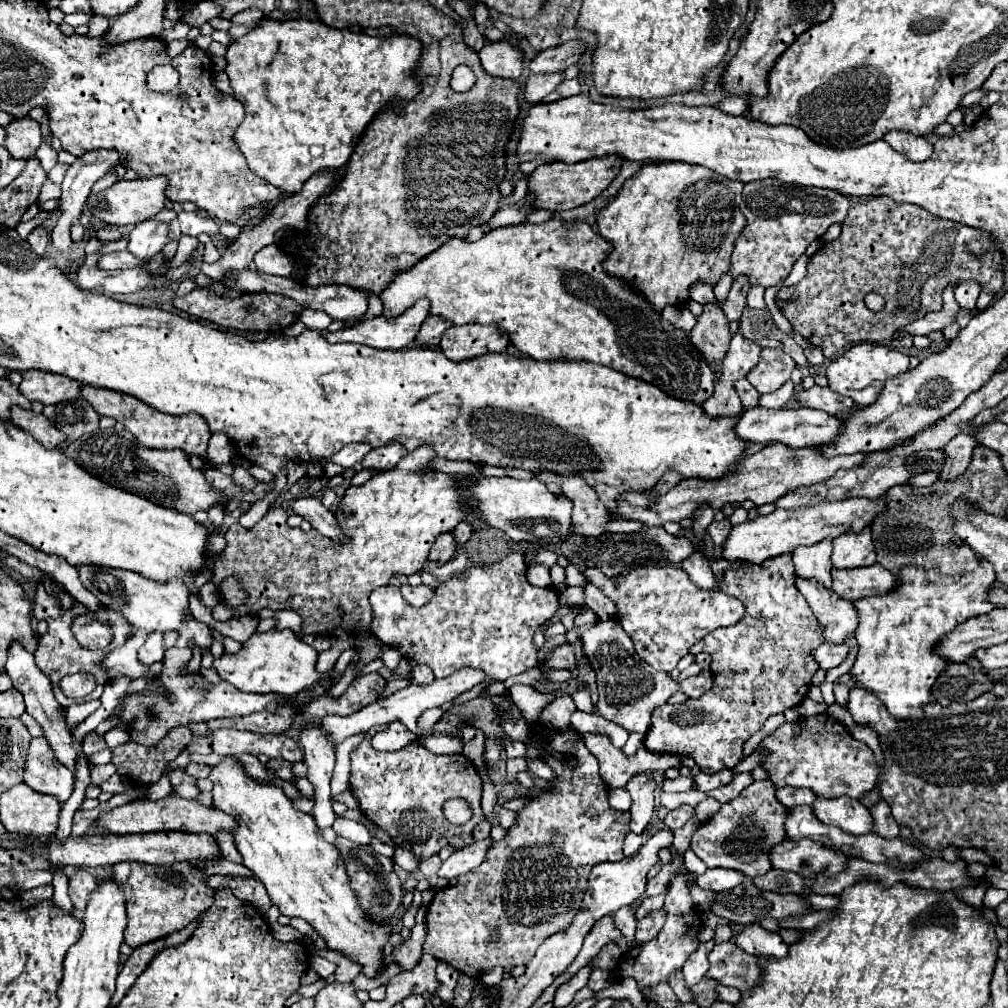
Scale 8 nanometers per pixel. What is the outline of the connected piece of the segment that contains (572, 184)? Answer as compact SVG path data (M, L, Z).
M607 154L607 158L591 158L587 162L575 162L575 164L551 162L551 164L539 166L529 176L529 192L537 196L537 208L545 208L553 212L571 210L599 196L619 174L621 162L623 162L623 156L617 156L617 154Z

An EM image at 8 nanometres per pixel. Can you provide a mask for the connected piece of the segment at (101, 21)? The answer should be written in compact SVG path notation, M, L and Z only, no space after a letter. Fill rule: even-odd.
M93 14L91 20L89 20L89 34L91 36L101 36L103 32L107 32L109 28L109 18L107 16L101 16L101 14Z

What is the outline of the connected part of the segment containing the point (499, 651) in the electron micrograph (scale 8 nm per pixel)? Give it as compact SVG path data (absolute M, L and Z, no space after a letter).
M515 552L493 566L469 568L441 582L431 602L421 608L407 606L397 586L377 588L371 592L373 624L369 632L385 644L397 644L401 656L431 666L435 678L447 678L469 666L485 672L489 680L503 682L539 664L533 636L559 608L557 592L531 586L525 574L523 554Z

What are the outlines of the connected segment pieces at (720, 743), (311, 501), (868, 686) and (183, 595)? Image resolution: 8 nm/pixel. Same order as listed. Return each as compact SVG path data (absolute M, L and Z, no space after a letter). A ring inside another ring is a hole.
M790 553L775 556L775 558L771 558L771 560L767 560L765 564L759 564L759 566L739 566L739 568L733 568L733 570L729 568L729 570L723 572L723 578L721 578L721 582L719 582L715 588L721 590L721 592L725 592L725 594L731 594L731 596L739 598L739 600L743 602L743 606L745 606L745 614L743 614L743 618L741 618L735 626L731 626L731 628L719 628L719 630L707 634L697 646L693 646L693 648L699 648L699 650L711 654L711 674L715 674L715 682L713 682L711 690L705 692L705 694L703 694L701 698L697 698L697 700L687 700L687 702L683 702L683 704L663 704L663 706L659 706L659 710L653 712L653 716L651 716L651 728L649 728L647 736L645 736L645 748L647 748L649 752L667 752L667 754L691 756L691 758L695 760L695 764L701 768L701 772L715 774L715 772L721 772L723 768L733 768L733 766L737 766L737 764L741 762L741 758L743 758L743 744L747 742L747 738L749 738L751 734L755 734L757 730L761 730L763 722L765 722L771 714L785 712L787 708L793 708L793 706L797 706L799 702L803 702L803 698L805 698L807 692L809 692L807 686L811 688L811 676L819 670L819 664L817 664L817 660L813 658L811 652L813 652L817 646L821 646L821 644L825 642L825 638L823 638L823 628L819 626L815 614L813 614L811 608L807 606L807 600L803 598L803 594L799 594L799 590L795 590L793 580L795 580L795 570Z
M313 496L295 498L291 502L291 510L295 514L299 514L303 520L307 520L323 536L329 536L339 542L347 542L347 538L343 538L343 532L339 530L337 522L335 522L333 512L329 512L317 498L313 498Z
M977 556L977 560L979 560L979 566L975 570L955 572L955 574L941 574L937 568L923 570L917 566L903 566L903 570L899 572L899 584L895 586L895 590L873 596L873 598L859 598L853 602L859 612L859 626L855 630L859 652L849 674L855 678L857 686L875 694L895 718L899 720L921 718L923 704L931 702L931 686L935 684L935 678L939 676L939 670L947 666L947 662L943 662L939 656L933 654L931 646L935 646L935 642L939 642L945 634L949 634L961 622L973 616L991 612L995 608L987 600L987 592L995 582L993 564L983 556Z
M81 564L81 566L77 566L77 570L79 570L79 578L81 578L83 586L91 594L95 594L101 604L121 612L135 628L143 626L145 630L151 632L147 642L139 650L139 660L143 664L155 664L155 662L165 660L165 646L163 646L165 630L179 630L179 634L181 634L179 646L181 648L187 646L187 642L191 642L191 640L195 640L195 644L199 648L207 648L213 644L207 624L195 622L191 614L187 614L187 618L183 620L183 612L189 612L189 590L181 578L173 578L173 580L159 584L159 582L147 580L141 574L133 574L129 570L119 570L119 568L101 568L101 566L91 566L91 564Z

